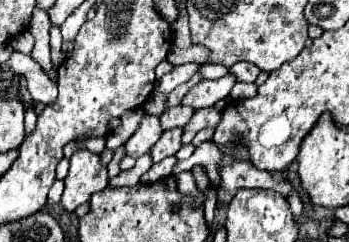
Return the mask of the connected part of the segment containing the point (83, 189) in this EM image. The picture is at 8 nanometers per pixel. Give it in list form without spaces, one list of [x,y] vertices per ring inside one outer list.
[[[77,150],[71,156],[71,168],[65,178],[65,192],[61,196],[61,206],[67,212],[75,212],[77,206],[89,202],[93,192],[99,192],[107,186],[107,168],[99,162],[97,154],[87,150]]]

